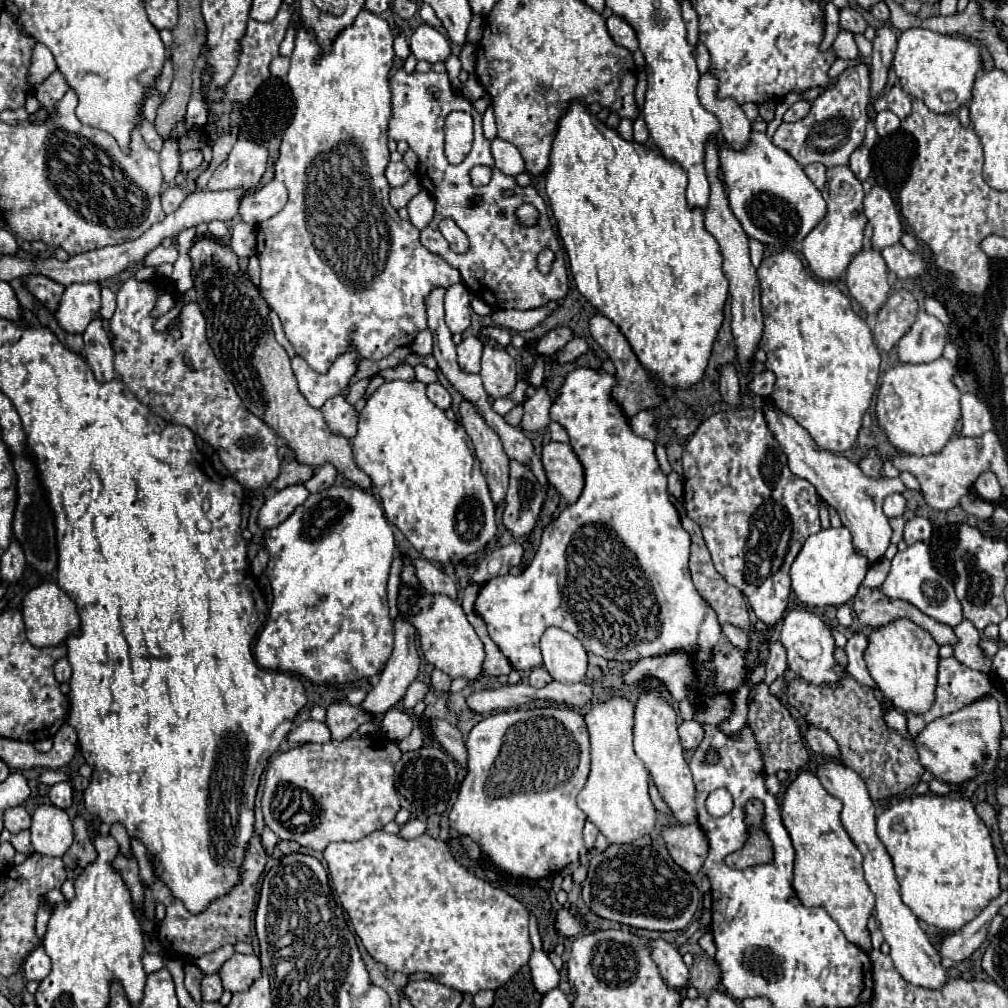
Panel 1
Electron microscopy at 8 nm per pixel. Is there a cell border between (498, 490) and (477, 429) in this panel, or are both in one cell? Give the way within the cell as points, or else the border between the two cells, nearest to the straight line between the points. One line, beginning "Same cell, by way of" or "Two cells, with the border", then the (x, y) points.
Same cell, by way of (494, 440)

